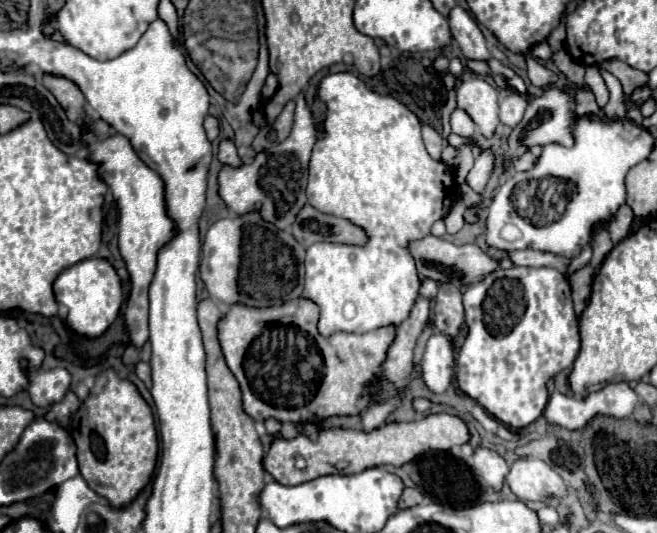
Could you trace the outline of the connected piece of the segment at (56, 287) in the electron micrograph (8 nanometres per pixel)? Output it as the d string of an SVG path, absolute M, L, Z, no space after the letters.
M87 258L63 270L53 282L53 294L55 294L57 304L67 306L69 310L67 326L85 338L101 336L117 318L121 302L123 302L121 280L115 268L107 260L101 260L101 258Z

